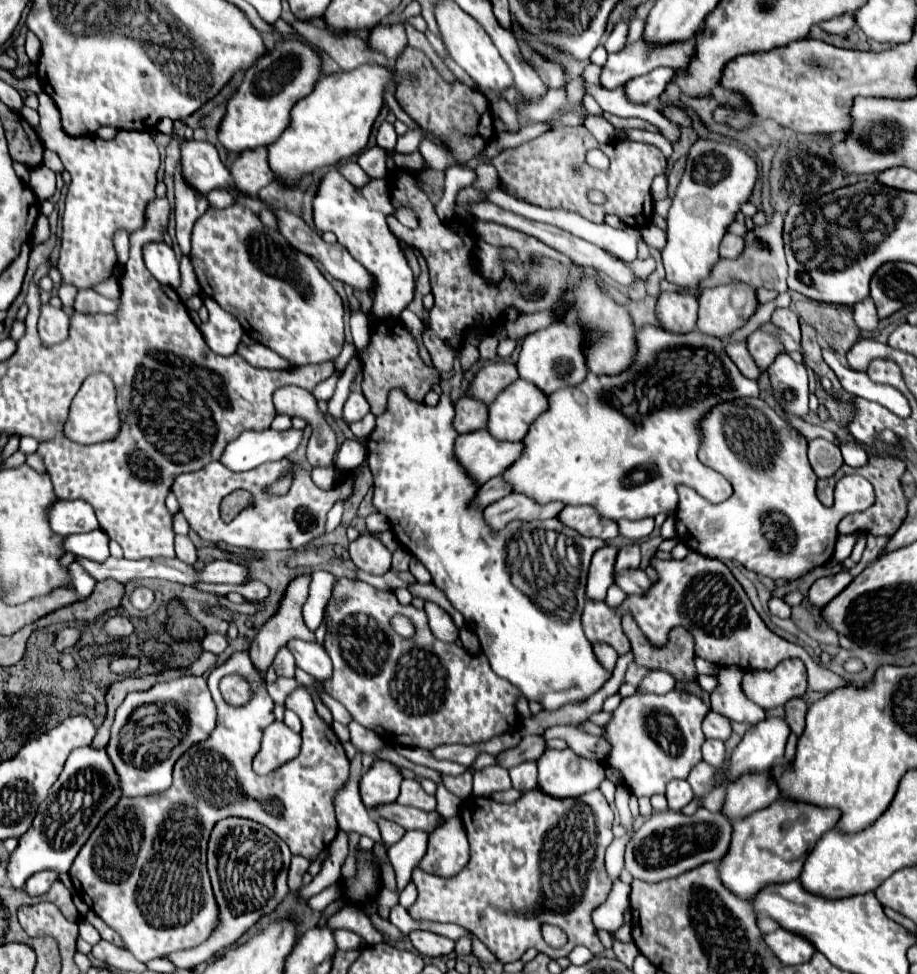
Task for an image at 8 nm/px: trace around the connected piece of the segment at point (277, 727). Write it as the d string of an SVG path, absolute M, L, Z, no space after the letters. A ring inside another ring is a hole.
M273 722L267 726L261 742L261 750L253 760L253 770L263 776L271 770L293 760L301 750L301 736L289 730L283 722Z

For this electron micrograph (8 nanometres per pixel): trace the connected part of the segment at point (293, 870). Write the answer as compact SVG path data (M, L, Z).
M293 856L293 862L291 862L291 868L289 868L289 890L295 892L301 888L301 876L303 876L303 870L309 870L309 864L305 858L299 858L299 856Z

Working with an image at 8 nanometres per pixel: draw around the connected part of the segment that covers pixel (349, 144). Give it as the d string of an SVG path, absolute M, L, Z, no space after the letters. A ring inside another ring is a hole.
M363 64L351 72L337 72L323 76L315 90L299 100L291 110L291 124L277 142L267 146L271 170L283 186L293 188L301 176L313 170L323 170L335 162L355 156L367 146L371 126L385 104L385 92L399 84L395 70Z

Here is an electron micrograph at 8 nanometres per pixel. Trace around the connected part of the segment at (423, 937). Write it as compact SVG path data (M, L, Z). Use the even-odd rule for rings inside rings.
M417 930L417 932L411 932L409 934L411 938L411 944L415 946L415 950L423 956L447 956L453 952L453 946L455 942L441 936L441 934L433 934L433 932L423 932L423 930Z

